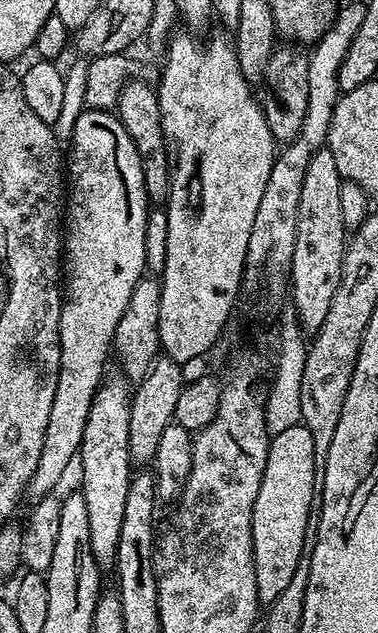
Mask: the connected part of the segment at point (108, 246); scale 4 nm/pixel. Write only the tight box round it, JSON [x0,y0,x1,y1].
[28,109,148,501]

